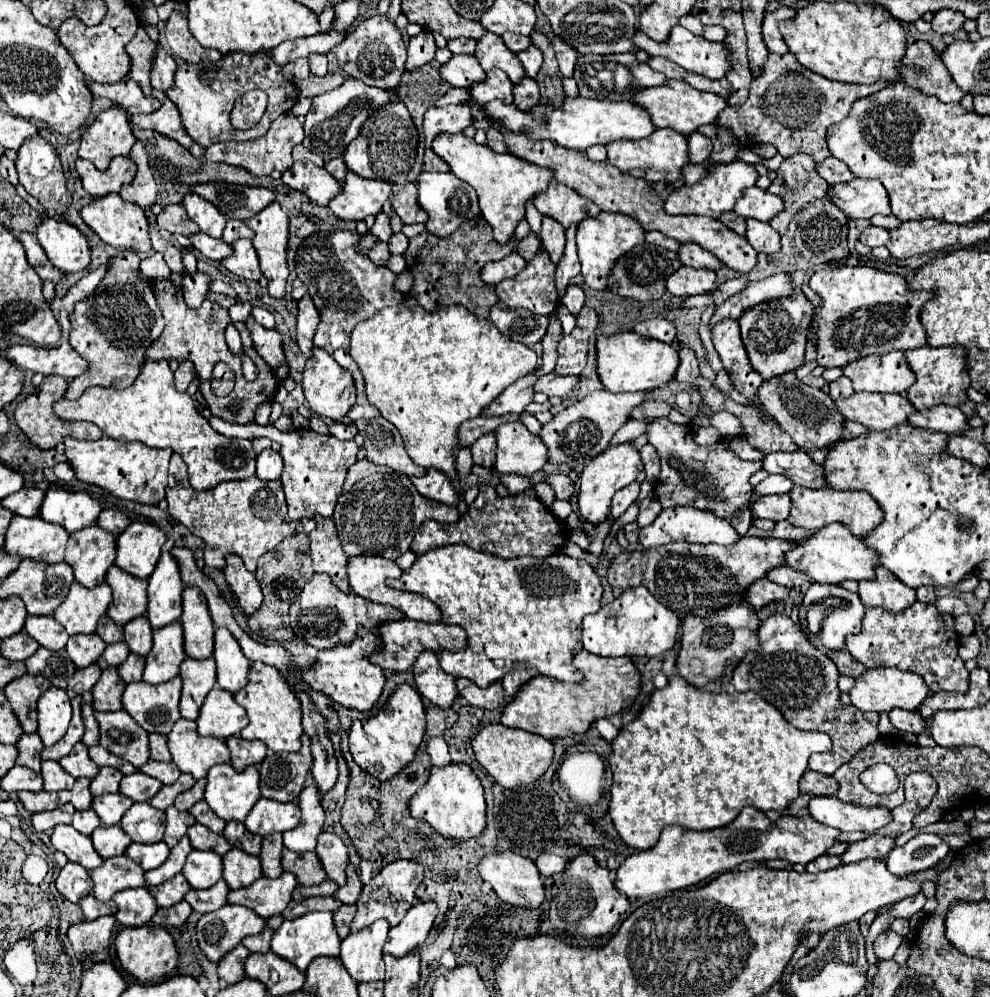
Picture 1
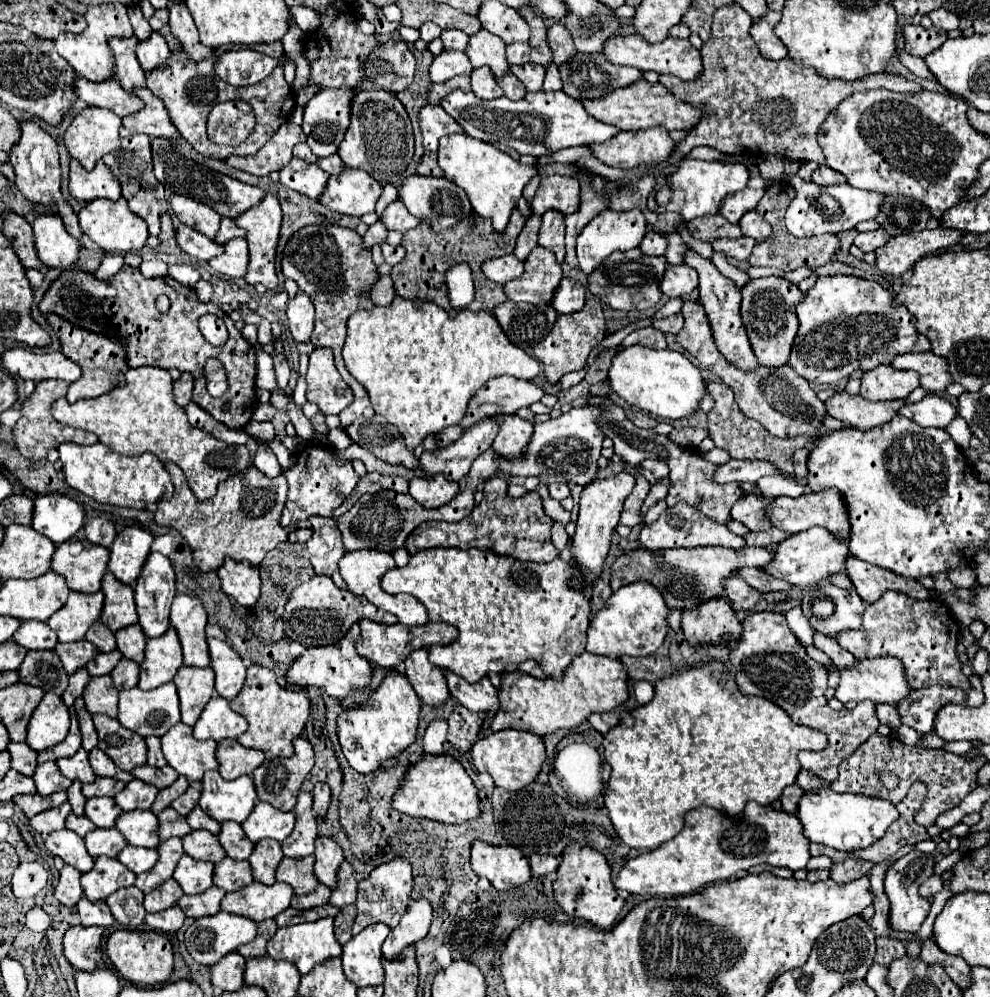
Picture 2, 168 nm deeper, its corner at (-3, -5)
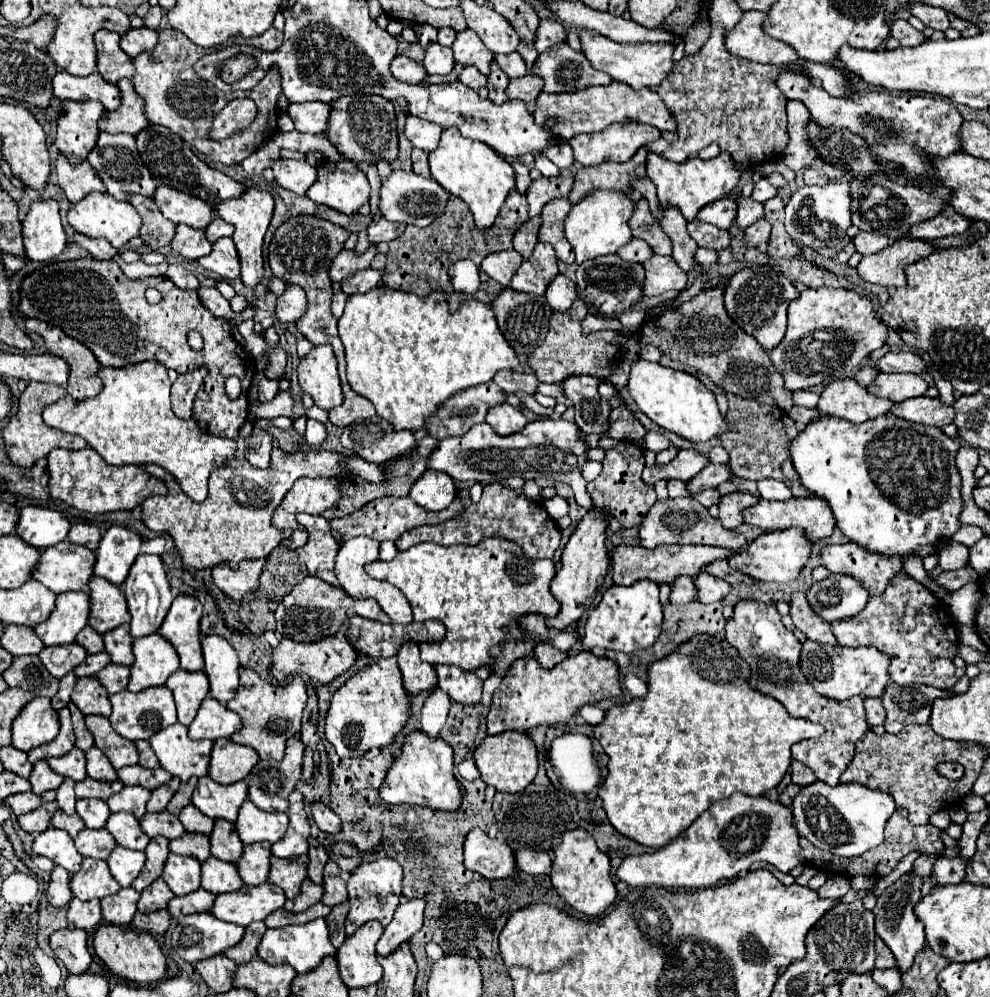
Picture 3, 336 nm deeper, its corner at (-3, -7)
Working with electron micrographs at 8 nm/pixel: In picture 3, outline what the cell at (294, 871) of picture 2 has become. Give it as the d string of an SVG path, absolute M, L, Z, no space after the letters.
M299 856L299 858L271 858L271 872L269 872L269 882L277 884L279 888L283 888L287 898L295 898L301 892L301 884L307 878L307 856Z

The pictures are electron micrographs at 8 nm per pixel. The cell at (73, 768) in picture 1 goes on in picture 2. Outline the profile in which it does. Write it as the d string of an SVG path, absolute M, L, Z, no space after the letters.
M83 748L71 758L57 760L57 766L61 774L67 776L69 780L81 780L85 784L85 782L93 782L95 778L95 772L91 770L91 764L89 764L89 754Z

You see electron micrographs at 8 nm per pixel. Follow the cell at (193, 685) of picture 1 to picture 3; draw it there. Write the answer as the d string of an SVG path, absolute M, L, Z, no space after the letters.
M175 670L169 680L165 682L177 702L177 718L181 724L189 726L201 706L201 702L209 694L209 678L205 672L189 672L189 670Z

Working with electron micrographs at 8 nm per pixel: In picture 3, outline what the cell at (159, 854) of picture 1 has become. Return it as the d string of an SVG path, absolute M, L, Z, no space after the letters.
M117 846L111 852L111 856L107 858L107 864L111 868L111 874L115 876L115 880L119 880L121 886L131 886L135 876L145 866L145 852L137 852L137 850Z

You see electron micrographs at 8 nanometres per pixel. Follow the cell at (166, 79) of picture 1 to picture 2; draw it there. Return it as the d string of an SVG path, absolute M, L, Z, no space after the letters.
M151 32L149 38L139 40L137 44L137 60L145 72L165 64L169 56L171 56L171 50L159 32Z

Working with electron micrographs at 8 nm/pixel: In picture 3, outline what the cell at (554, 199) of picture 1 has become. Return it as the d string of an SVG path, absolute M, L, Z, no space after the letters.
M555 176L555 178L537 178L531 182L527 190L527 202L529 202L529 216L541 214L543 206L555 198L567 198L573 188L573 178Z

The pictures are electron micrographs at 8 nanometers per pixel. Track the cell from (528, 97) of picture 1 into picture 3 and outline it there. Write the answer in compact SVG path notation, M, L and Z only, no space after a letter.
M493 62L491 64L491 74L489 74L489 82L487 82L487 88L489 88L489 100L501 104L507 100L507 82L509 82L509 76Z

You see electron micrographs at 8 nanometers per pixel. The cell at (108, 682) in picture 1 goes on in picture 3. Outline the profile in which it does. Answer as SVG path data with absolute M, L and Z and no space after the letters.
M79 678L71 700L83 714L99 714L99 716L111 714L109 694L95 678Z

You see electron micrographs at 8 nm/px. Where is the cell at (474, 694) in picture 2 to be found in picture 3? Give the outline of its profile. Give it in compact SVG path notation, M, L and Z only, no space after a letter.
M435 666L439 674L439 688L461 704L481 704L483 680L473 672L461 672L457 666Z

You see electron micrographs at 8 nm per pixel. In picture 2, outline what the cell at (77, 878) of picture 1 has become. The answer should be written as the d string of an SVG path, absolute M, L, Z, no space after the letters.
M63 866L59 882L55 886L55 898L63 906L75 906L83 898L83 890L81 890L79 878L81 878L79 870L75 870L73 866Z

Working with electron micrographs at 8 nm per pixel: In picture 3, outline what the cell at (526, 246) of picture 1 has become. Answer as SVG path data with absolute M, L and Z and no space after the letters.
M535 216L535 218L529 218L515 234L513 238L513 248L523 256L523 258L529 258L535 244L537 244L537 232L539 232L539 226L541 226L541 216Z

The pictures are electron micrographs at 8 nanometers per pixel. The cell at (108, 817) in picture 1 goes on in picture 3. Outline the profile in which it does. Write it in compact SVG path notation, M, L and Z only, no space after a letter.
M77 800L77 814L83 818L87 828L105 828L111 810L105 800Z

